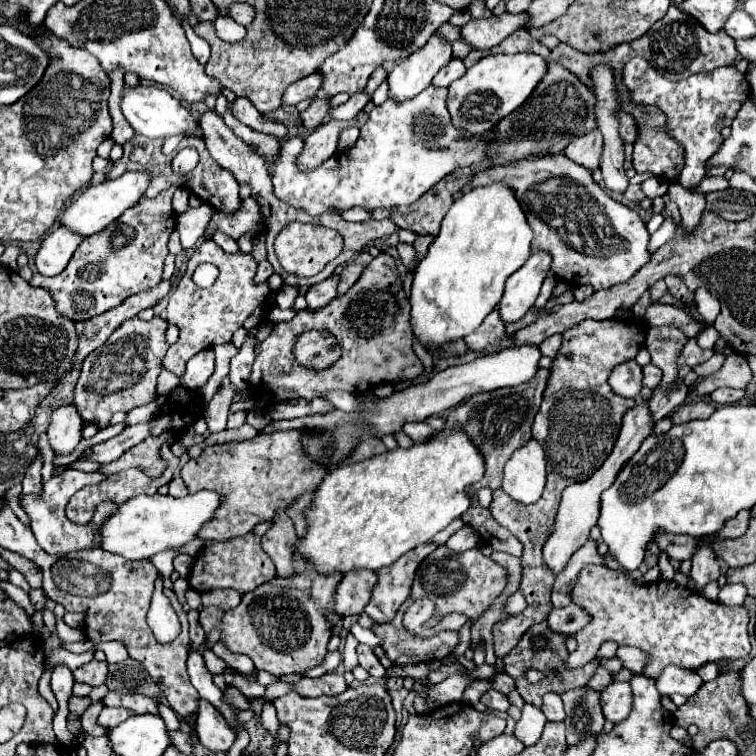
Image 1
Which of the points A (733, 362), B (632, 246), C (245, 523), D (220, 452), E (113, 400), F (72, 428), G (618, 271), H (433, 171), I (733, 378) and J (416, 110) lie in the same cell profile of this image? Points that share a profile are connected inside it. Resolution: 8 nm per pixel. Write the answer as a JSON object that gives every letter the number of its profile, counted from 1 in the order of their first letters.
{"A":1,"B":2,"C":3,"D":3,"E":4,"F":5,"G":2,"H":6,"I":1,"J":6}

